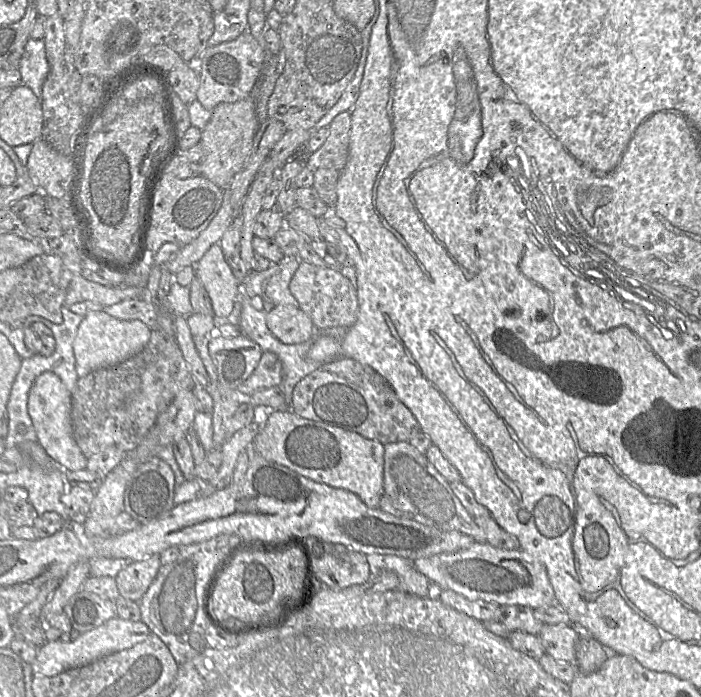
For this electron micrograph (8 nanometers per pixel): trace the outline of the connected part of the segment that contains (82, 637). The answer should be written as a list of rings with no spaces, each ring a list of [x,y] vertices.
[[[114,617],[97,628],[80,634],[69,642],[59,640],[46,642],[38,648],[34,662],[31,664],[34,674],[55,676],[64,671],[90,664],[109,654],[125,650],[144,641],[151,634],[148,626],[140,621],[129,621]]]

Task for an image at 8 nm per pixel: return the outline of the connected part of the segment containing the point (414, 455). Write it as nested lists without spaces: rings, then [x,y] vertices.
[[[408,441],[392,442],[384,444],[384,467],[383,467],[383,496],[379,508],[394,515],[407,516],[421,524],[435,527],[442,531],[458,531],[468,535],[477,543],[486,541],[483,530],[475,523],[474,518],[463,507],[459,499],[451,489],[450,483],[442,476],[435,466]]]

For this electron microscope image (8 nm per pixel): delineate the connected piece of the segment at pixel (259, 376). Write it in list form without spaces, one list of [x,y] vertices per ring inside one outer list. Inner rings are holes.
[[[265,351],[251,376],[237,390],[242,396],[250,396],[257,391],[281,385],[282,379],[281,360],[275,353]]]

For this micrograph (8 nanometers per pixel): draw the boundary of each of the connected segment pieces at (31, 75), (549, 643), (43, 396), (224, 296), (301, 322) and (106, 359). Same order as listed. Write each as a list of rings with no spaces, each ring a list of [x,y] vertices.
[[[43,39],[27,41],[18,71],[21,75],[22,85],[30,88],[41,99],[43,83],[50,71]]]
[[[544,624],[538,637],[547,655],[557,661],[576,661],[576,646],[580,630],[572,625]]]
[[[46,371],[36,378],[28,397],[28,412],[35,428],[36,440],[65,471],[85,469],[88,459],[73,436],[71,395],[72,392],[68,390],[58,375]]]
[[[213,244],[192,267],[208,293],[214,318],[226,318],[238,299],[240,285],[219,244]]]
[[[279,305],[268,312],[266,323],[273,335],[284,344],[313,340],[316,327],[311,319],[293,305]]]
[[[104,311],[87,313],[73,341],[76,371],[84,377],[92,371],[115,366],[139,353],[148,343],[151,329],[140,320],[119,320]]]

